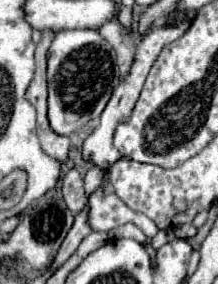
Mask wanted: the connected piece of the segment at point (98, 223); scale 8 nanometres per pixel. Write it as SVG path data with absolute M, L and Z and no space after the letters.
M105 170L103 174L103 184L89 194L89 226L93 232L109 232L117 226L123 226L127 222L139 226L143 230L143 234L147 238L153 238L159 228L157 224L153 224L153 220L149 220L145 214L139 214L135 210L131 210L111 188L109 182L109 170Z

